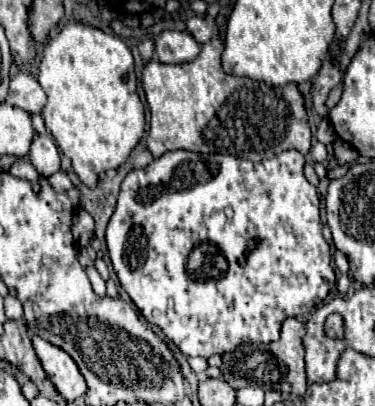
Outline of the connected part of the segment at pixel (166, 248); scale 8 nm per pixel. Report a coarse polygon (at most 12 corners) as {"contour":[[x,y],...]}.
{"contour":[[172,150],[106,244],[186,356],[336,282],[304,156]]}

